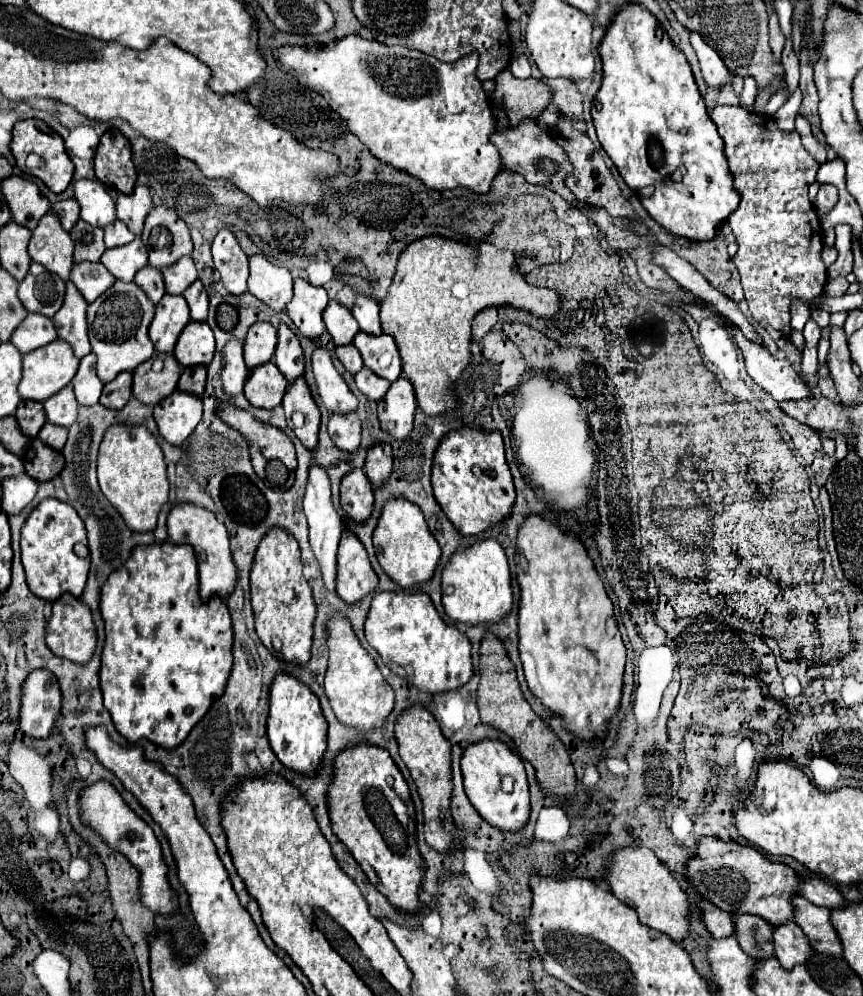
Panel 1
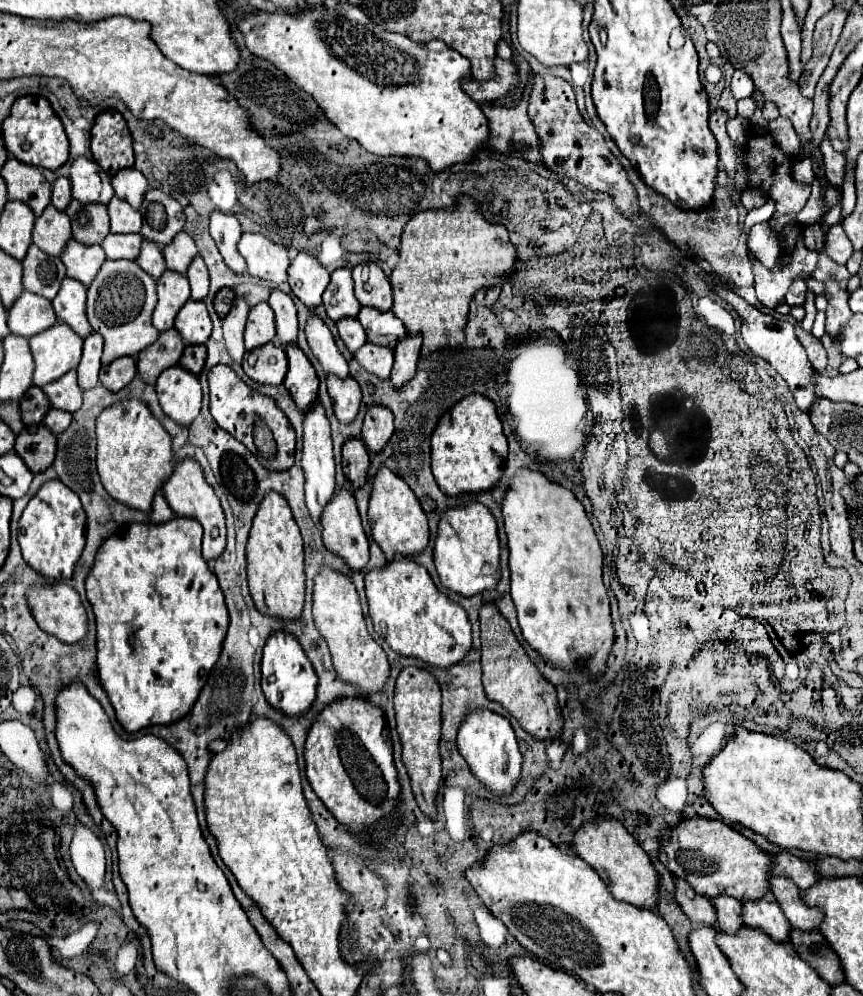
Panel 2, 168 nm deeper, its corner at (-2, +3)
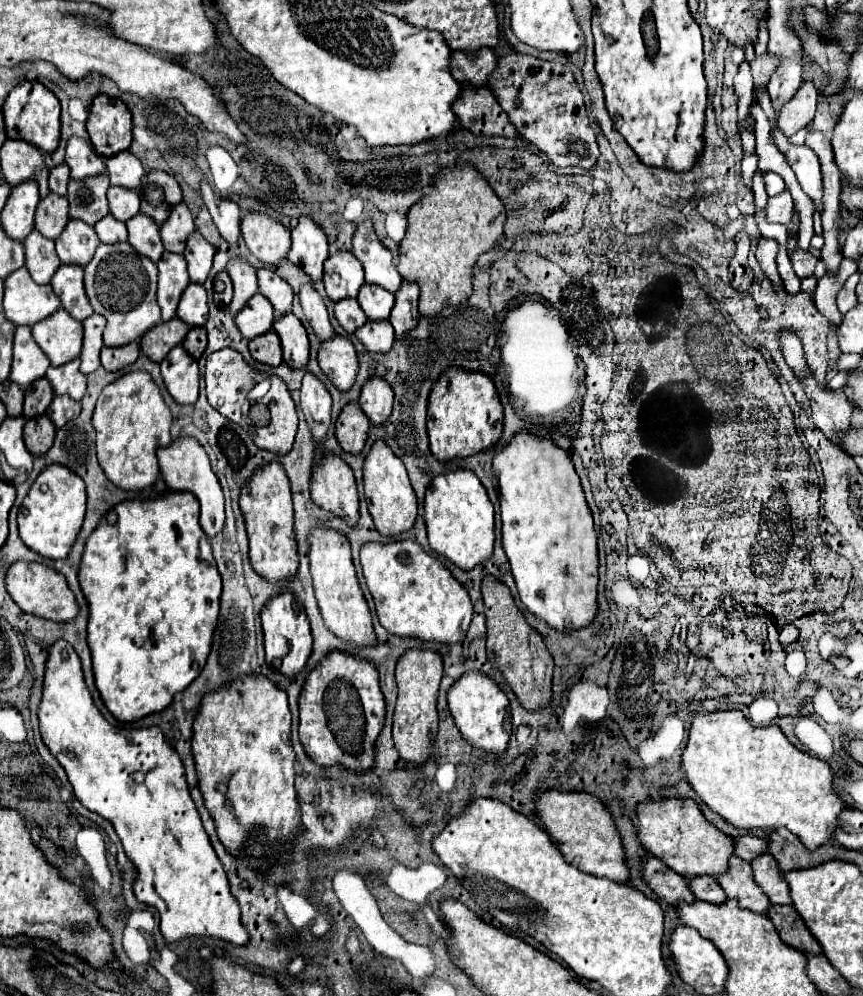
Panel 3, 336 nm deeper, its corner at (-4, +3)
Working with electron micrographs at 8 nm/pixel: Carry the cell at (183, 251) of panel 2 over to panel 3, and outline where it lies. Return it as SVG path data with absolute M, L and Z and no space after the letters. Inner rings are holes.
M181 201L175 207L171 207L169 219L161 225L161 241L165 245L167 251L173 253L183 253L185 251L185 243L189 233L195 231L193 225L193 217L189 207Z

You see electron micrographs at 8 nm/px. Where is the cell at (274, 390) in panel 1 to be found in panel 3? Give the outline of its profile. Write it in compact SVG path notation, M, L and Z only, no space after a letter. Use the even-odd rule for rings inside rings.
M267 331L267 335L259 335L259 337L251 339L249 351L251 351L253 359L257 359L259 363L277 367L283 361L281 343L279 343L279 337L275 335L275 331Z

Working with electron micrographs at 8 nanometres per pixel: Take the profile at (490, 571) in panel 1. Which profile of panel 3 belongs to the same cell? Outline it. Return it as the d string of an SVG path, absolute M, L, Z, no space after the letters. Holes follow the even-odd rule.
M457 469L433 477L425 491L423 519L431 549L453 561L463 571L471 571L477 563L483 563L493 553L493 505L479 477L469 469Z

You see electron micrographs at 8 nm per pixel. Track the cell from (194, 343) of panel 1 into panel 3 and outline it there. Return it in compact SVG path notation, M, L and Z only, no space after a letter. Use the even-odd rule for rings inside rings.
M189 283L189 287L183 291L177 317L185 321L191 327L203 327L207 321L207 295L205 287L197 283Z

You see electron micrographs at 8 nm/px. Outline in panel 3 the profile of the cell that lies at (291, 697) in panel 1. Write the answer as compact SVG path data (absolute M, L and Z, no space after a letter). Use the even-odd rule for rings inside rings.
M281 591L279 595L271 597L263 609L261 609L261 621L263 621L263 635L265 635L265 655L267 663L273 669L279 669L287 677L295 677L307 663L307 657L311 653L311 629L309 619L303 609L303 603L295 599L289 591Z

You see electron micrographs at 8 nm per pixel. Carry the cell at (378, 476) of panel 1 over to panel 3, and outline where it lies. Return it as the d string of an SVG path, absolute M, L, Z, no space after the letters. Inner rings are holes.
M373 375L371 379L367 379L367 383L361 389L359 405L373 425L383 423L385 419L389 419L393 409L391 385L383 377Z

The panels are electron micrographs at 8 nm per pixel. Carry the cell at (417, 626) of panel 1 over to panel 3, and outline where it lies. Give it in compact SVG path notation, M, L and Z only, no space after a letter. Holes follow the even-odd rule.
M365 543L361 547L361 565L377 605L377 619L389 633L443 643L461 641L467 633L473 615L467 589L439 559L425 553L419 543Z

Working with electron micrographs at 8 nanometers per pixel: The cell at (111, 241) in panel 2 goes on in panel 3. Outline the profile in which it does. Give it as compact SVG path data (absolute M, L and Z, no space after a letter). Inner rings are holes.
M111 213L107 217L103 217L103 219L99 219L99 223L95 223L95 233L97 233L99 241L103 241L103 243L127 241L125 223L119 223Z

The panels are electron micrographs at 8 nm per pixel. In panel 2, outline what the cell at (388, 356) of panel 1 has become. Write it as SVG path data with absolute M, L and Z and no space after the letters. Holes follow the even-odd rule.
M363 307L357 315L357 319L361 321L365 333L367 333L367 341L369 343L377 343L381 347L397 347L397 339L401 339L401 335L407 335L403 323L391 313L379 313L371 307Z

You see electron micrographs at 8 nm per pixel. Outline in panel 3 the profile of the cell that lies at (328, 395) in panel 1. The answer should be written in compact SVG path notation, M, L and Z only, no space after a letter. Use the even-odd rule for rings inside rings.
M311 283L301 285L299 299L301 299L303 313L305 313L305 317L309 319L311 327L315 329L317 337L319 337L321 341L331 339L335 331L333 331L333 327L331 327L331 323L329 323L329 313L327 313L327 309L325 309L323 297L313 289Z

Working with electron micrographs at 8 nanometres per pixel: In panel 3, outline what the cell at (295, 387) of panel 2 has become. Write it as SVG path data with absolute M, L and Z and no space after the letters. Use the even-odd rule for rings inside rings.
M287 313L275 319L273 329L281 337L285 363L289 367L305 367L309 359L309 337L303 323L293 313Z

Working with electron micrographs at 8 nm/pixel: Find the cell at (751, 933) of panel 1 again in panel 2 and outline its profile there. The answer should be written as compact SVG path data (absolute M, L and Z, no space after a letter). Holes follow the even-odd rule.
M715 897L713 907L717 907L719 915L719 929L723 933L737 933L741 927L745 927L741 915L743 915L743 905L733 899L733 897Z

